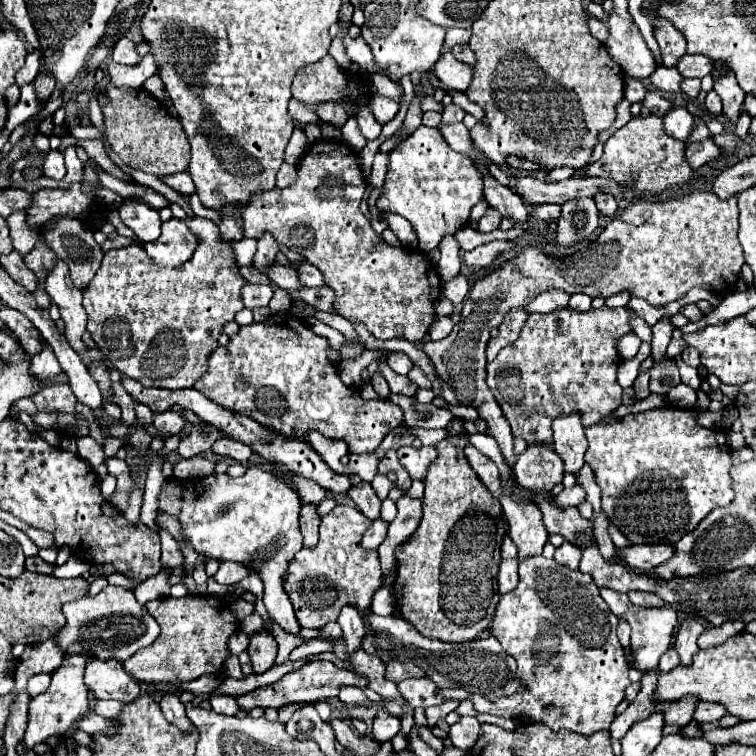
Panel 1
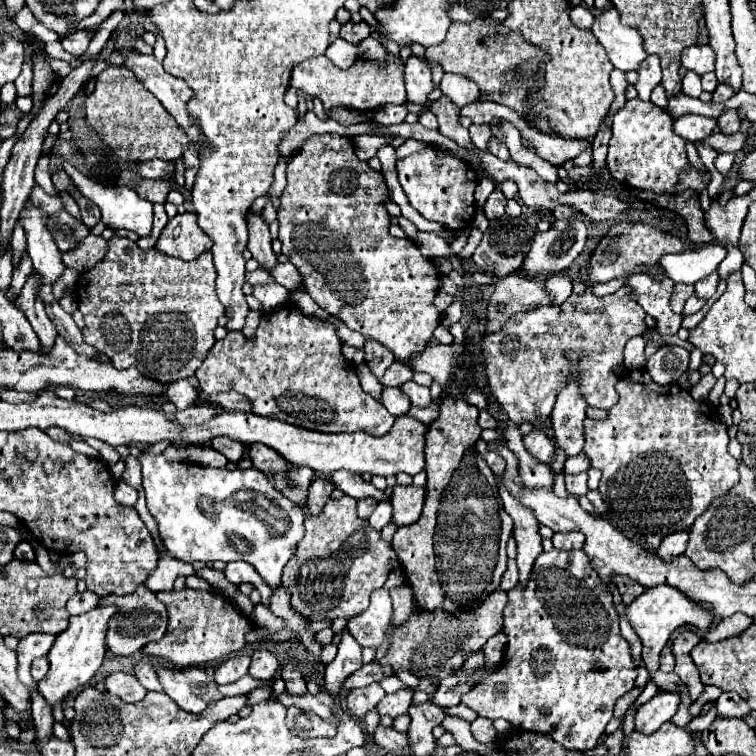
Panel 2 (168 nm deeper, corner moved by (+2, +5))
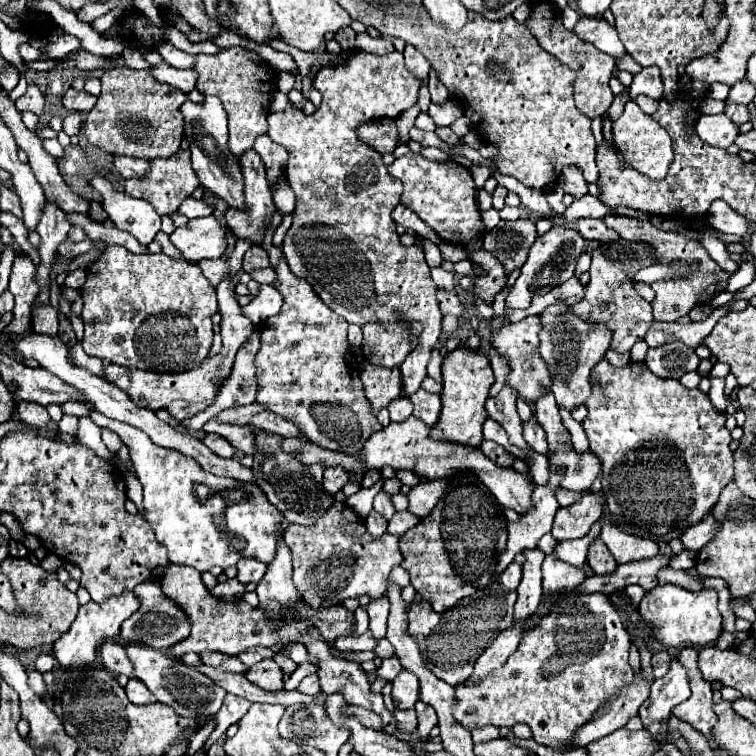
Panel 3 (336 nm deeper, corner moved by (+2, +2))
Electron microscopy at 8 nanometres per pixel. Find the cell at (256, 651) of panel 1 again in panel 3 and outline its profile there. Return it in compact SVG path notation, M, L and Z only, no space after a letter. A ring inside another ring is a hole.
M261 660L245 672L247 680L257 684L263 690L281 690L283 688L283 672L275 660Z

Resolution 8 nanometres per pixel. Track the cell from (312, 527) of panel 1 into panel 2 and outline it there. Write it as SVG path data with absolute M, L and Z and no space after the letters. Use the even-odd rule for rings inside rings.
M317 477L309 487L309 499L307 499L307 515L319 515L331 493L335 491L335 485L327 477Z

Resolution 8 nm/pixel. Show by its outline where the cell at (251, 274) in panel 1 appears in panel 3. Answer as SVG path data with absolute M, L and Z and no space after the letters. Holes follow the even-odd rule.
M252 246L247 250L243 257L242 269L251 272L251 270L263 269L270 266L269 257L262 246Z

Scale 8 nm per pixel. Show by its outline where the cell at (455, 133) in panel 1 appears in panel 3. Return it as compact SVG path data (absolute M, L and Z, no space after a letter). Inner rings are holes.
M433 72L429 74L427 86L429 86L429 92L431 92L431 102L433 102L433 104L443 104L443 102L447 102L449 92L445 90L445 86L437 80L437 76L435 76Z

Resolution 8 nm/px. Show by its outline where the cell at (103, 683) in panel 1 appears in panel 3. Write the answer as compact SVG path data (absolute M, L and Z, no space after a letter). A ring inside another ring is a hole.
M131 678L127 682L125 694L127 694L127 698L133 704L153 704L153 702L157 702L157 698L153 698L153 694L149 692L149 688L141 680L137 680L137 678Z

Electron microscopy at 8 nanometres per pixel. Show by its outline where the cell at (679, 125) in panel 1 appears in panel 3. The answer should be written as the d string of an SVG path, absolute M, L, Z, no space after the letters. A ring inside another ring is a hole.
M703 114L695 124L695 132L707 144L717 148L727 148L737 138L739 128L725 114L717 114L717 116Z

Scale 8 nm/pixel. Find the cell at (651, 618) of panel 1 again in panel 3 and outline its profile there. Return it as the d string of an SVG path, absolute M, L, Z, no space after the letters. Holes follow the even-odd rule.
M659 584L643 596L637 610L641 610L641 618L645 618L649 626L657 626L657 638L653 640L661 642L667 648L679 648L685 644L705 646L715 642L721 634L721 612L717 610L715 590L703 590L699 594L693 594L673 584Z

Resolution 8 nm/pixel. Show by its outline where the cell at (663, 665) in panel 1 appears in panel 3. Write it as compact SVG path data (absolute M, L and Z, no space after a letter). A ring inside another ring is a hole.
M661 650L661 652L653 654L653 660L651 662L653 662L653 674L655 674L655 678L661 678L661 676L665 676L669 672L669 662L673 658L675 656L669 650Z

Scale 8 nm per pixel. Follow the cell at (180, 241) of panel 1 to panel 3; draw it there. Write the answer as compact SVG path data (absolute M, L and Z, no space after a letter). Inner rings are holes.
M213 216L189 220L185 226L175 228L169 240L187 262L221 258L227 244L225 226L221 226Z

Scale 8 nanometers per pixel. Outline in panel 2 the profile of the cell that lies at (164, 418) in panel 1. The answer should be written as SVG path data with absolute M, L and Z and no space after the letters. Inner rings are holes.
M191 405L185 411L175 413L175 421L179 425L201 425L207 423L209 419L217 417L221 411L217 407L205 407L205 405Z

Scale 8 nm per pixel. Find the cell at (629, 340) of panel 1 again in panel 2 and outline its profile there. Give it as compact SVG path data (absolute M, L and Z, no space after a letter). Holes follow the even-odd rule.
M633 337L625 345L625 367L627 369L637 369L645 365L645 339L643 337Z

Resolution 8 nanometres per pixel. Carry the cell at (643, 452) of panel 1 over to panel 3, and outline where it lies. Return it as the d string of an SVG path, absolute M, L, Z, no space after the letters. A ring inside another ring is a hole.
M601 360L595 368L593 368L593 380L601 382L603 384L603 394L599 390L593 390L591 396L587 398L585 406L589 410L587 418L581 422L585 432L587 432L587 438L589 438L589 446L593 450L593 454L597 454L597 458L601 458L601 466L603 466L603 488L601 488L601 494L605 498L605 506L607 506L607 512L611 516L613 522L617 524L623 524L623 526L631 526L629 530L637 536L643 536L643 538L649 538L657 544L661 542L669 542L671 538L679 538L683 534L683 530L687 530L689 526L695 526L697 522L701 522L701 518L705 518L709 514L709 510L715 506L717 498L719 498L719 492L721 488L733 480L733 474L735 474L735 468L733 468L733 452L729 450L729 442L731 442L731 432L725 428L725 416L721 412L717 412L711 402L709 402L709 396L703 394L699 388L685 388L679 380L665 380L665 378L657 378L653 372L647 370L645 364L627 364L623 368L613 368L607 360Z

